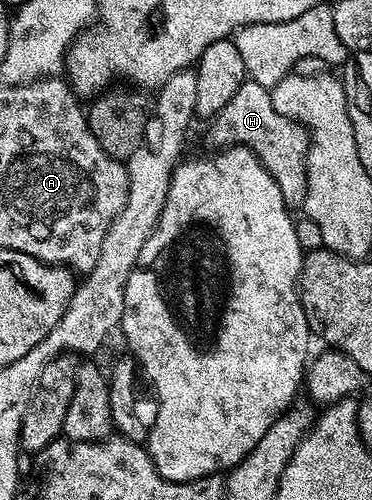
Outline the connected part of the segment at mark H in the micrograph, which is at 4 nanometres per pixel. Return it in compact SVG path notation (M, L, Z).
M246 81L237 88L237 92L210 119L212 147L244 146L259 157L267 171L277 180L277 188L281 188L281 196L288 208L302 207L307 191L307 157L311 147L311 138L307 129L297 120L289 116L281 116L277 108L273 108L273 100L268 87L253 81Z

